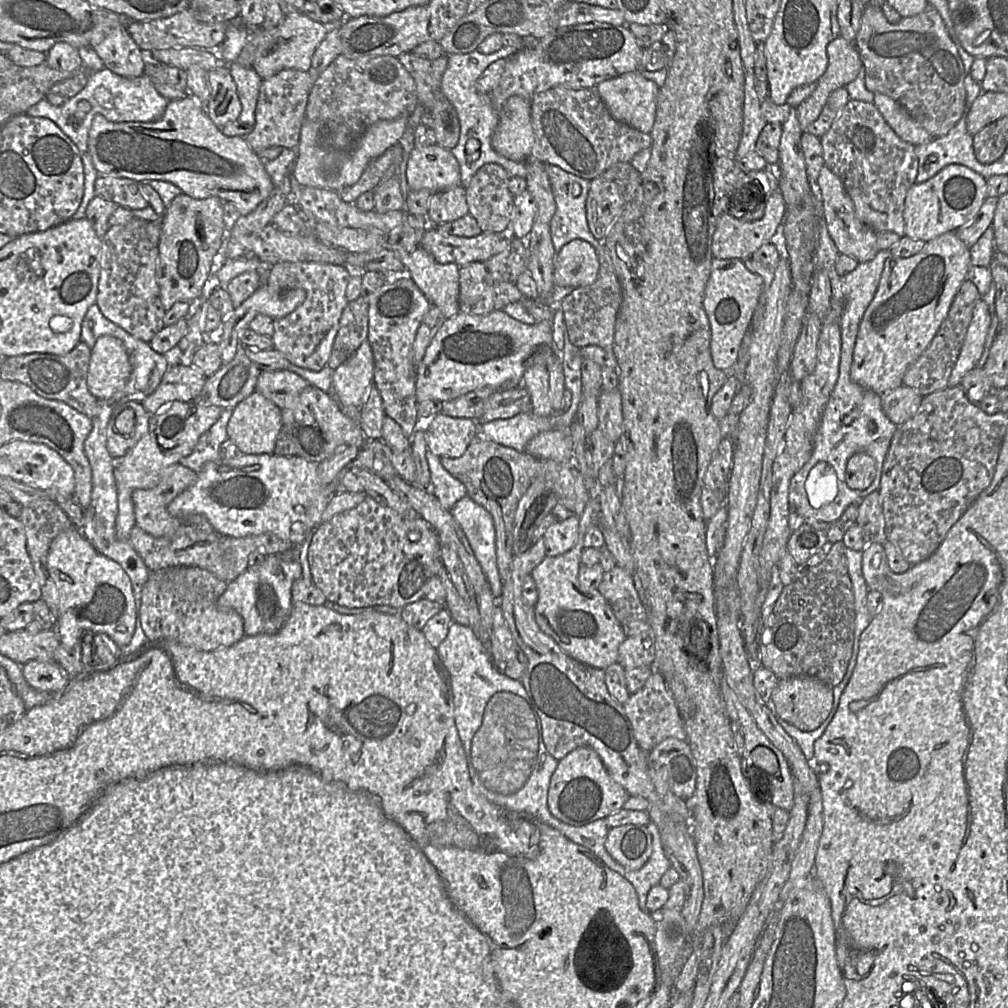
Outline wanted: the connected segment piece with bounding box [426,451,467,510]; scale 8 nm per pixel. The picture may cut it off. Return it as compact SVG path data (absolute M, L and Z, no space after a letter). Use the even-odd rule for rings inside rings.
M427 451L426 458L431 474L430 491L444 509L451 510L457 501L467 496L466 487L442 466L440 457Z

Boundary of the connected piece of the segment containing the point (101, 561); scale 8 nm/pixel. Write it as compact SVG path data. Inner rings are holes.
M71 526L53 539L47 570L58 593L56 630L63 647L81 646L86 632L106 634L119 648L130 642L138 609L129 579L120 564L96 552L79 527Z

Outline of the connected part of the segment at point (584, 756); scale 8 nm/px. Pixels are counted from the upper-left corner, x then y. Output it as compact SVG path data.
M581 746L558 760L550 780L547 805L554 818L569 825L582 826L621 810L629 795L611 778L600 756L592 748Z

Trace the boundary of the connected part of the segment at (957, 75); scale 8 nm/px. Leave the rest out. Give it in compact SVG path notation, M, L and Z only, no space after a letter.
M928 3L921 13L902 17L896 24L887 20L881 6L867 5L855 38L855 47L864 67L867 90L884 94L895 100L933 138L946 135L960 119L966 99L964 64L957 47L946 31L942 18L932 5Z

